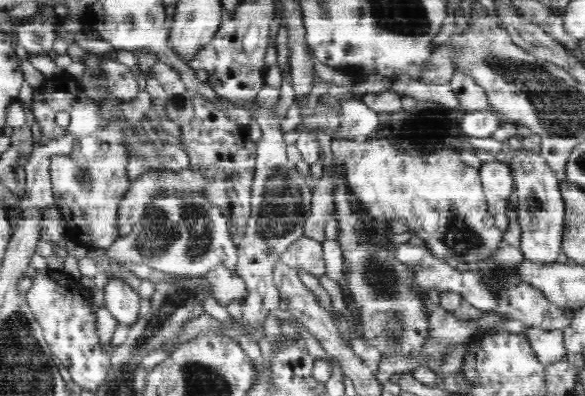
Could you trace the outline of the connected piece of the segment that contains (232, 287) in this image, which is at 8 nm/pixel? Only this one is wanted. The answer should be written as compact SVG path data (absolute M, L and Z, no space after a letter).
M224 264L206 274L212 285L213 298L220 306L228 306L234 300L244 299L248 295L246 283L237 274L232 274Z

